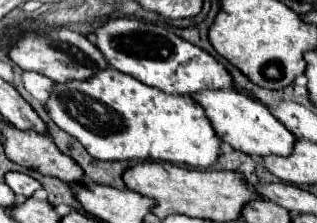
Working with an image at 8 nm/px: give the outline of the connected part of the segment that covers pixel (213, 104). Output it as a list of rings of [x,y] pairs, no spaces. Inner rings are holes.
[[[222,90],[222,92],[202,92],[202,96],[194,96],[202,108],[206,108],[206,114],[210,116],[210,122],[214,124],[214,130],[218,130],[218,136],[222,142],[228,142],[234,150],[240,150],[248,156],[290,156],[294,150],[296,136],[284,128],[276,116],[260,102],[254,100],[238,90]]]

